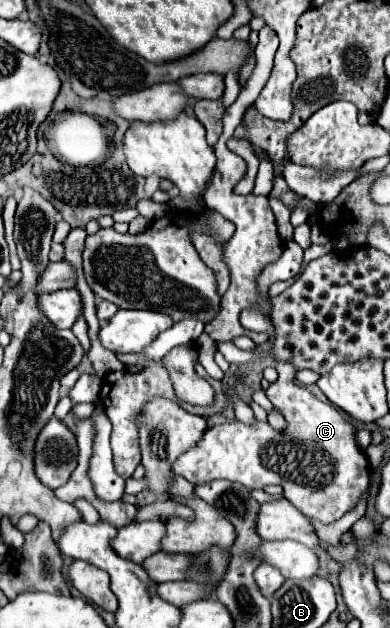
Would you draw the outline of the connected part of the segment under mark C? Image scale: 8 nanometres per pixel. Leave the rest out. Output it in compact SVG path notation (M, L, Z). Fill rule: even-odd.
M275 363L279 381L269 385L267 399L283 413L287 431L275 431L269 423L249 427L245 423L223 423L207 429L203 441L175 461L173 469L193 485L213 479L229 479L243 483L247 489L263 489L265 485L281 485L285 497L309 519L335 523L351 507L369 485L369 461L355 441L355 427L343 415L315 399L295 381L297 369L289 363ZM315 479L315 487L313 487ZM325 479L325 481L319 481Z

